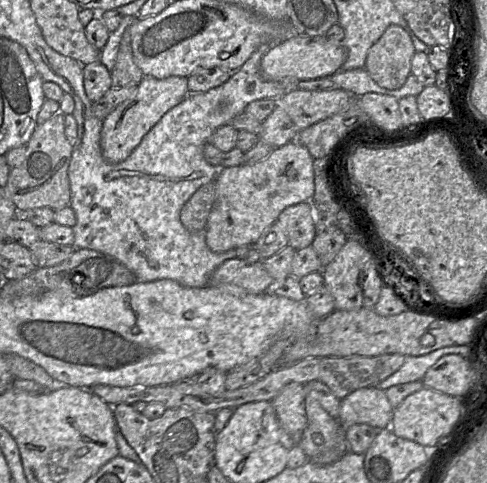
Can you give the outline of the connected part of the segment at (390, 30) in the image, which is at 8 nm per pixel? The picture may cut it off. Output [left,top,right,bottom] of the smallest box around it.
[364,25,415,90]

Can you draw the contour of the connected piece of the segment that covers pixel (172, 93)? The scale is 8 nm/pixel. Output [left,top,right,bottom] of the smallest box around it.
[100,76,189,164]

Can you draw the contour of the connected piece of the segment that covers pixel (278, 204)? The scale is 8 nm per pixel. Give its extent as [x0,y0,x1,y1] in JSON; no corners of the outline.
[206,140,315,253]

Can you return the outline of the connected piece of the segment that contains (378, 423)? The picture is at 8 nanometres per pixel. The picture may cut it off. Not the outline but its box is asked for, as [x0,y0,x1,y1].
[338,387,393,428]

